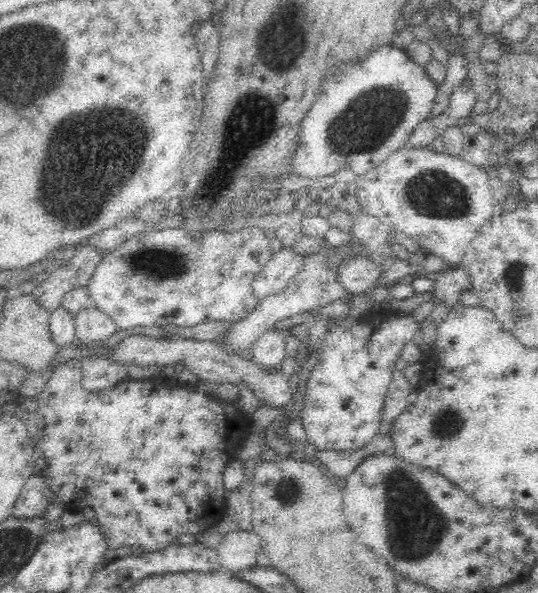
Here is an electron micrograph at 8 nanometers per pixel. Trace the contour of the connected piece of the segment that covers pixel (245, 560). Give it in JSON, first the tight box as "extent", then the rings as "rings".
{"extent":[218,529,258,573],"rings":[[[235,529],[227,535],[219,536],[218,558],[225,569],[239,573],[257,565],[258,543],[251,531]]]}

